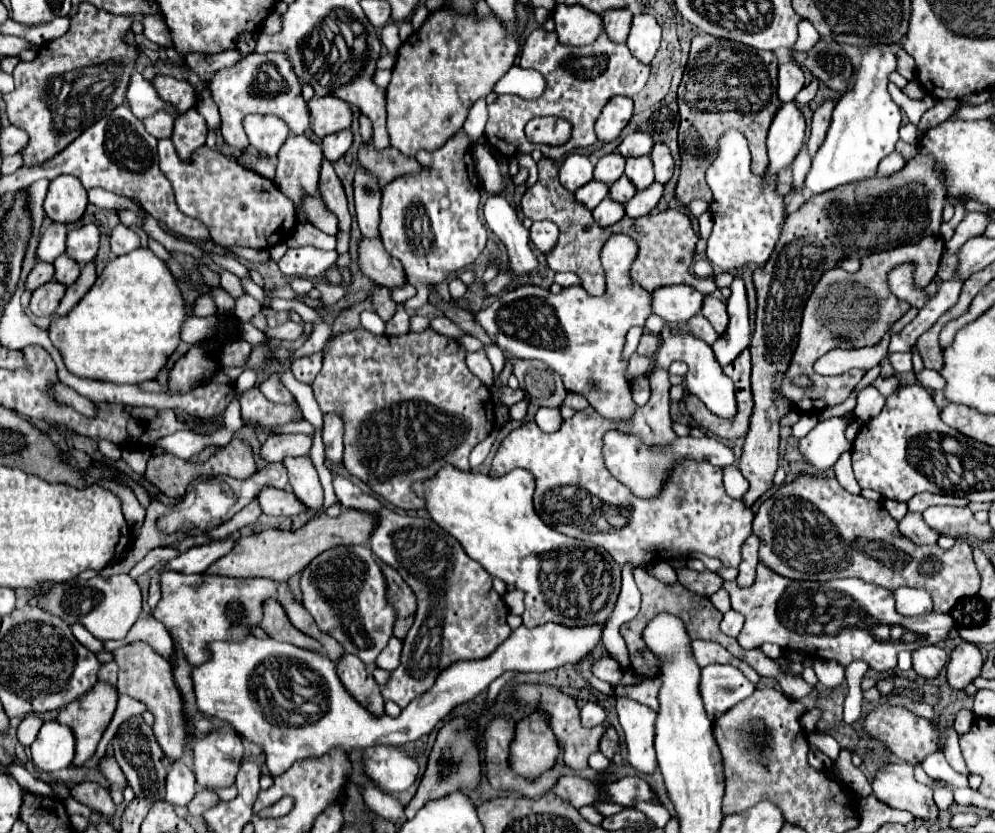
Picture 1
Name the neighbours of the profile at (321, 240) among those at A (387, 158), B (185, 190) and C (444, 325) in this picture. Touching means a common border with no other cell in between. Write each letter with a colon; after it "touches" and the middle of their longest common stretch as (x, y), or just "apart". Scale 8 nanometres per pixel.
A: apart
B: touches (291, 232)
C: apart

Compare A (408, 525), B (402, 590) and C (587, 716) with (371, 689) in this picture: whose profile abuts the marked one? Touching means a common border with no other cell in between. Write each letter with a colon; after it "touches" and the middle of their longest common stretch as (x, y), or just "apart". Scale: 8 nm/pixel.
A: touches (382, 694)
B: apart
C: apart

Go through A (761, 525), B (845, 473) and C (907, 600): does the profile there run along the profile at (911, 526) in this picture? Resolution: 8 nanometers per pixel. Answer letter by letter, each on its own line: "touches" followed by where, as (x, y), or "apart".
A: touches (911, 539)
B: apart
C: apart

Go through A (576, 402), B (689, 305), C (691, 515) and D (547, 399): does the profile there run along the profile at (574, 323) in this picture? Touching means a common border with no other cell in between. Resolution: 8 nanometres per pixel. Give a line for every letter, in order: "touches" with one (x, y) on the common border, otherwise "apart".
A: touches (580, 394)
B: touches (649, 303)
C: touches (611, 418)
D: touches (543, 362)

